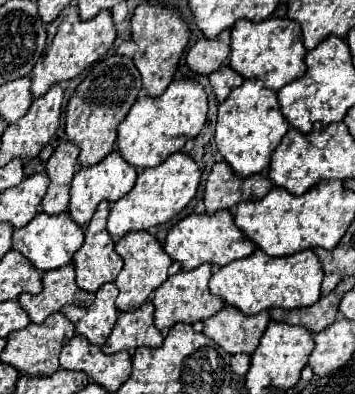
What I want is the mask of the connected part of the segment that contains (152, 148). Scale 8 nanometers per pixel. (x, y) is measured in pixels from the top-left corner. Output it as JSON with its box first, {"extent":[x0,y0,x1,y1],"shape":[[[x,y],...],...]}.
{"extent":[117,78,207,168],"shape":[[[195,78],[173,80],[169,88],[153,98],[141,94],[131,106],[125,120],[119,124],[117,150],[121,156],[135,168],[153,168],[163,162],[173,152],[179,152],[185,146],[187,138],[199,134],[207,118],[207,92]]]}

